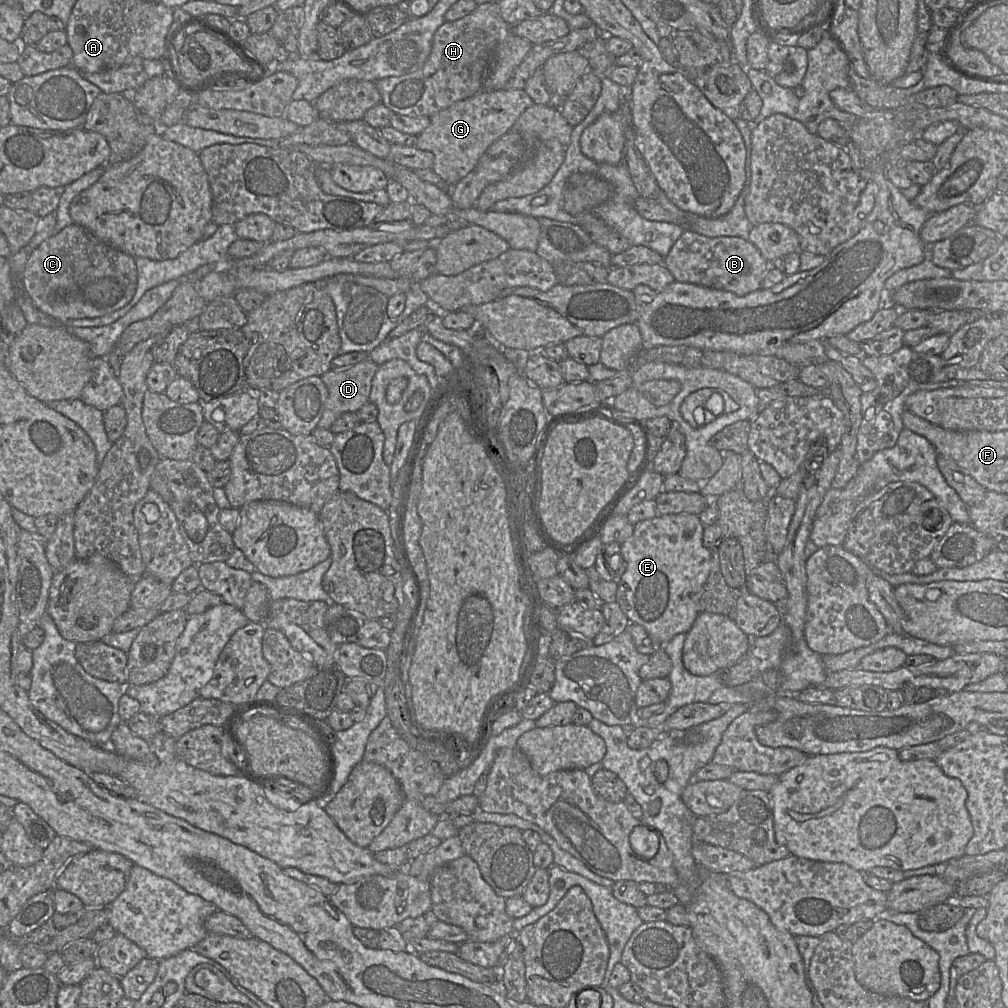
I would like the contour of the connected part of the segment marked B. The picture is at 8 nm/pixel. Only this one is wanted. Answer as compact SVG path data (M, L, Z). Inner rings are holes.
M690 229L684 230L663 264L677 282L728 291L740 297L761 289L762 280L770 268L770 262L748 240L707 237Z

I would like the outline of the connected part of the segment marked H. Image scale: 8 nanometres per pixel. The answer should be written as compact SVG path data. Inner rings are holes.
M497 2L480 4L461 19L445 21L435 32L430 55L420 69L375 81L381 103L394 113L430 118L456 102L476 95L483 90L497 43L509 32L511 26L502 18Z

